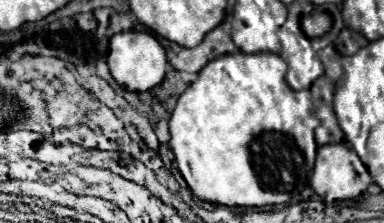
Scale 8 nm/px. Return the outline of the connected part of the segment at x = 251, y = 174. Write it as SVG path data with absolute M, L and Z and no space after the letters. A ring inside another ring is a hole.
M258 52L258 54L224 54L212 62L208 62L200 72L198 72L198 80L192 82L186 92L178 98L178 104L170 116L170 148L176 156L176 164L178 170L182 172L186 184L190 186L190 190L194 192L194 196L198 196L204 202L212 202L212 204L222 204L222 206L266 206L266 204L286 204L290 202L290 198L294 194L298 194L302 188L308 186L310 176L312 176L312 164L316 158L316 140L314 140L314 128L318 126L318 118L314 116L314 106L312 106L312 98L308 90L292 90L286 84L286 72L288 72L288 64L272 52ZM256 136L256 168L252 164L252 142Z

